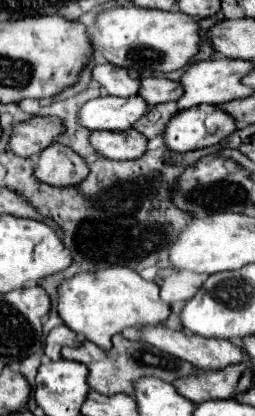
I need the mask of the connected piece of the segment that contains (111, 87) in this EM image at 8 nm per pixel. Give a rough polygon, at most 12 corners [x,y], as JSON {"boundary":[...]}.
{"boundary":[[96,64],[92,78],[110,96],[136,96],[140,82],[124,68]]}

